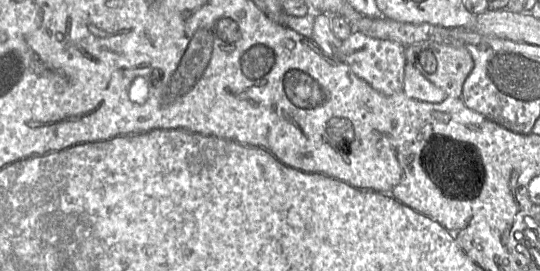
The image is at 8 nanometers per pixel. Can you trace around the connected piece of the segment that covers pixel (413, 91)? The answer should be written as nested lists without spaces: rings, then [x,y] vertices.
[[[410,63],[405,65],[403,92],[409,98],[430,103],[441,103],[447,97]]]

